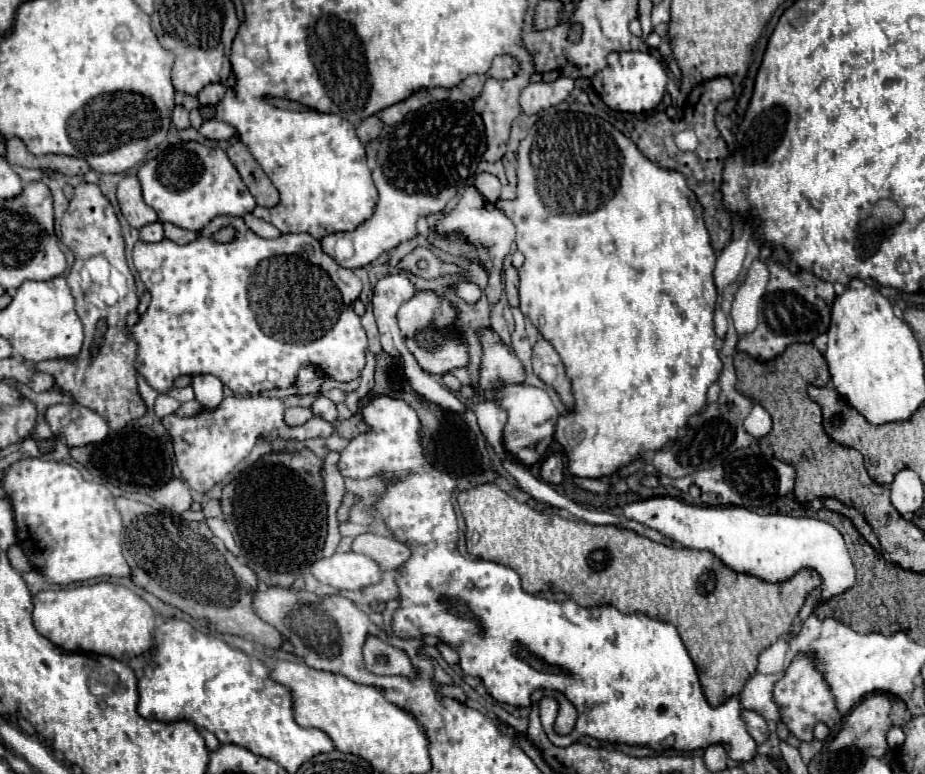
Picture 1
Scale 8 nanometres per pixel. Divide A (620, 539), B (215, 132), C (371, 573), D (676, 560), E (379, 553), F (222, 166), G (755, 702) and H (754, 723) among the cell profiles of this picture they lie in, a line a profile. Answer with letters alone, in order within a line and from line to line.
A D
B
C
E
F
G
H

